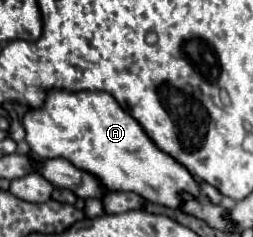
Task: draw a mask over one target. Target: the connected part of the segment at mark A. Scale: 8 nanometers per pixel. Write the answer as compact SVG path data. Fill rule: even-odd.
M49 92L41 110L25 114L23 126L29 148L37 158L67 158L111 192L135 192L171 210L181 210L183 194L201 196L201 186L193 174L159 150L141 124L107 92Z

